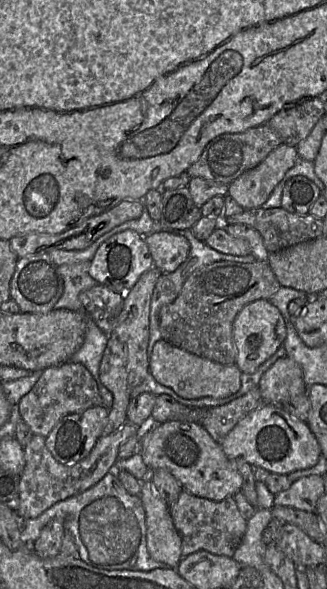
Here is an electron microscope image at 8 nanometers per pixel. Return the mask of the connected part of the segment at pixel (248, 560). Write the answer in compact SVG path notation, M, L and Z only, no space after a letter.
M259 508L247 520L246 532L232 557L241 566L269 569L265 564L267 545L263 542L262 535L272 519L271 509Z

